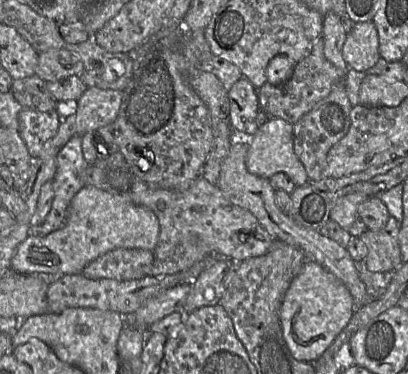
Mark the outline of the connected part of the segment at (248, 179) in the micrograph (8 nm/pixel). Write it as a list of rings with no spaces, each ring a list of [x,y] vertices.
[[[232,130],[231,148],[221,164],[220,176],[217,183],[217,186],[225,197],[235,206],[251,212],[275,240],[300,249],[308,261],[314,261],[338,278],[349,290],[356,308],[374,301],[372,300],[372,296],[368,294],[357,270],[357,263],[353,260],[347,248],[322,236],[316,230],[302,226],[277,208],[274,196],[275,189],[271,185],[270,179],[253,175],[247,170],[246,157],[249,146],[249,139],[234,136],[234,131]]]

